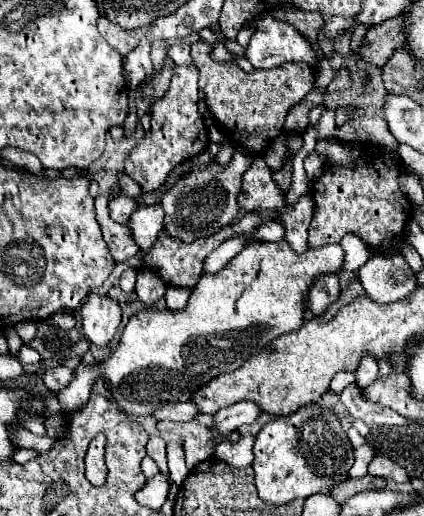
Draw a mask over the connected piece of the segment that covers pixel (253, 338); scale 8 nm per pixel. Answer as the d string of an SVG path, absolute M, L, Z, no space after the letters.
M284 240L246 246L220 272L204 274L182 310L140 310L130 318L122 332L120 344L110 352L106 360L94 364L78 364L68 388L56 392L62 414L72 416L74 412L78 412L88 402L96 380L110 382L110 400L116 402L118 408L122 408L126 414L146 416L160 408L160 404L176 404L190 400L194 390L202 388L208 380L224 372L234 372L242 366L242 362L264 350L272 340L300 328L304 322L302 300L306 298L312 280L318 274L340 272L342 260L344 250L338 244L308 248L308 252L304 254L292 252L292 248L284 244Z

